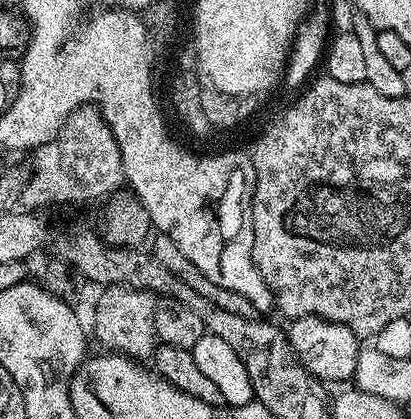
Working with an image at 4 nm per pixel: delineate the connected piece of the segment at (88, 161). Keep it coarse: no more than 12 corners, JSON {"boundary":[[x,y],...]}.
{"boundary":[[80,105],[34,165],[21,208],[82,205],[123,184],[120,147]]}

